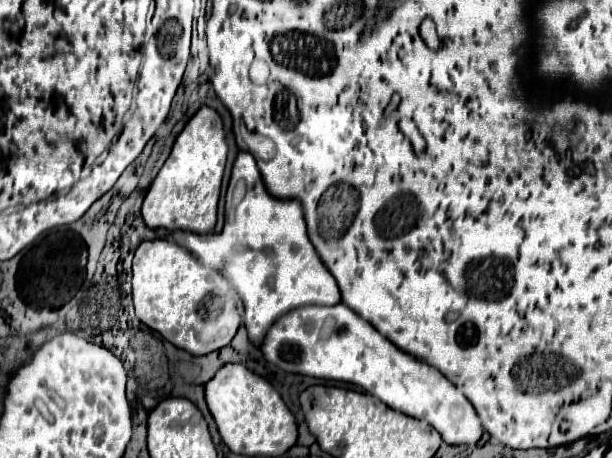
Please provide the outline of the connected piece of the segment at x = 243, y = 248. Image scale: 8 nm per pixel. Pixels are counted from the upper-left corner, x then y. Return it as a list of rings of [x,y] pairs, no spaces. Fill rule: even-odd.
[[[246,151],[238,153],[232,167],[232,183],[240,179],[246,183],[246,195],[234,211],[234,221],[224,223],[220,235],[210,235],[208,245],[188,245],[188,233],[182,231],[174,231],[172,237],[230,281],[244,301],[244,323],[250,341],[260,345],[266,329],[280,315],[300,305],[336,305],[340,303],[340,289],[306,235],[302,205],[272,197],[264,187],[254,157]]]

